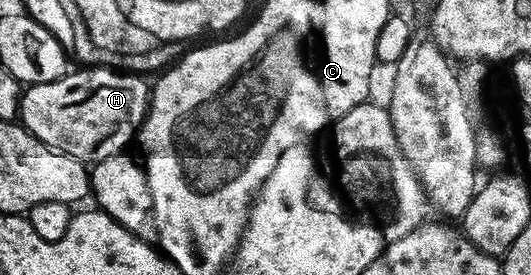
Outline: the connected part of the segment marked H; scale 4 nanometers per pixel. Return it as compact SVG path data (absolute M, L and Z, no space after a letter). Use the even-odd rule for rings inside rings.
M104 68L68 72L60 80L29 85L22 95L20 120L30 134L42 143L63 151L87 164L102 162L108 156L123 153L135 141L150 111L151 87L140 78Z

